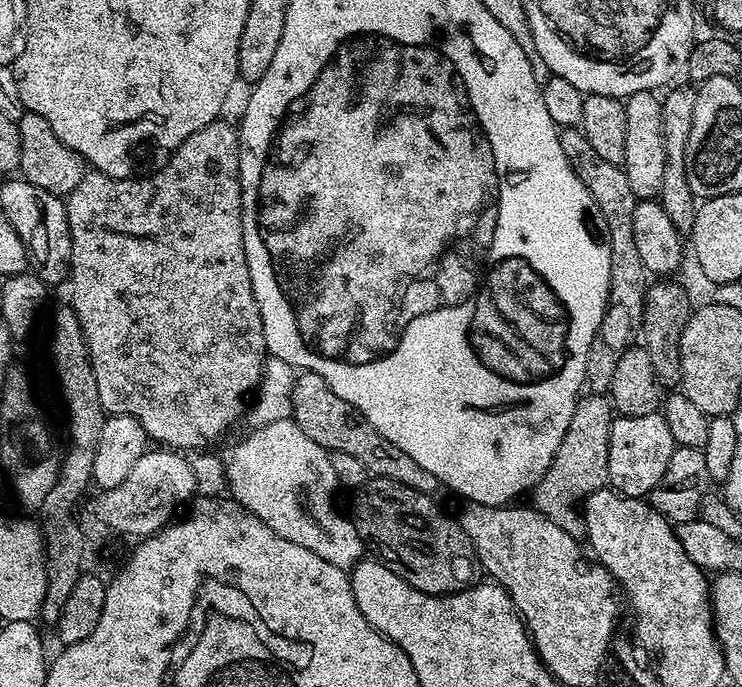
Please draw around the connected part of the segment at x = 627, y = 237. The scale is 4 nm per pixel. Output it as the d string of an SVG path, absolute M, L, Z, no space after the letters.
M579 127L563 129L560 132L560 141L574 174L578 174L586 190L594 194L594 202L598 202L598 210L602 210L606 218L610 246L610 280L650 280L649 273L642 266L642 257L634 246L634 206L637 198L634 190L630 190L630 181L626 179L623 167L601 158Z

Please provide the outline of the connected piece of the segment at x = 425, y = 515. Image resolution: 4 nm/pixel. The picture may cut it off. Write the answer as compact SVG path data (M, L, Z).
M377 476L365 480L353 496L352 524L365 545L377 552L373 553L380 563L394 570L398 578L429 596L447 596L473 587L478 561L470 538L466 538L459 519L448 520L429 493Z

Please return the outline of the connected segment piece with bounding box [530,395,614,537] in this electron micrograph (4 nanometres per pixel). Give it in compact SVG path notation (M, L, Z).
M607 395L586 396L577 399L576 409L570 418L570 426L566 426L566 434L554 454L554 462L550 462L546 474L538 481L530 496L531 503L540 513L575 537L579 537L582 532L581 505L588 499L589 494L608 484L608 442L610 426L614 419L614 405Z

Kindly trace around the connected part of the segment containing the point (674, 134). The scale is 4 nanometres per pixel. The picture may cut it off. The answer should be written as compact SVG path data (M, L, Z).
M692 86L676 87L669 87L662 96L662 138L666 146L666 170L662 174L662 190L658 202L666 210L666 214L670 214L670 222L674 222L676 229L681 234L688 234L691 233L694 226L698 207L697 197L693 196L688 181L690 175L688 139L690 138L690 125L694 122L696 88Z

